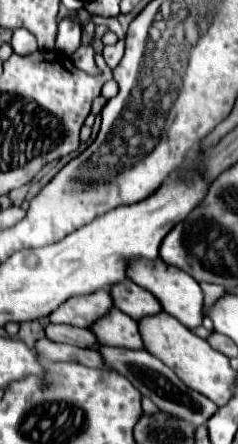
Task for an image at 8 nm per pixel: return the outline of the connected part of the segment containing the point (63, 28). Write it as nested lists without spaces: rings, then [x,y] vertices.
[[[62,19],[58,23],[58,37],[56,37],[56,49],[66,53],[66,55],[72,55],[78,47],[80,47],[80,33],[82,33],[82,27],[76,19]]]

